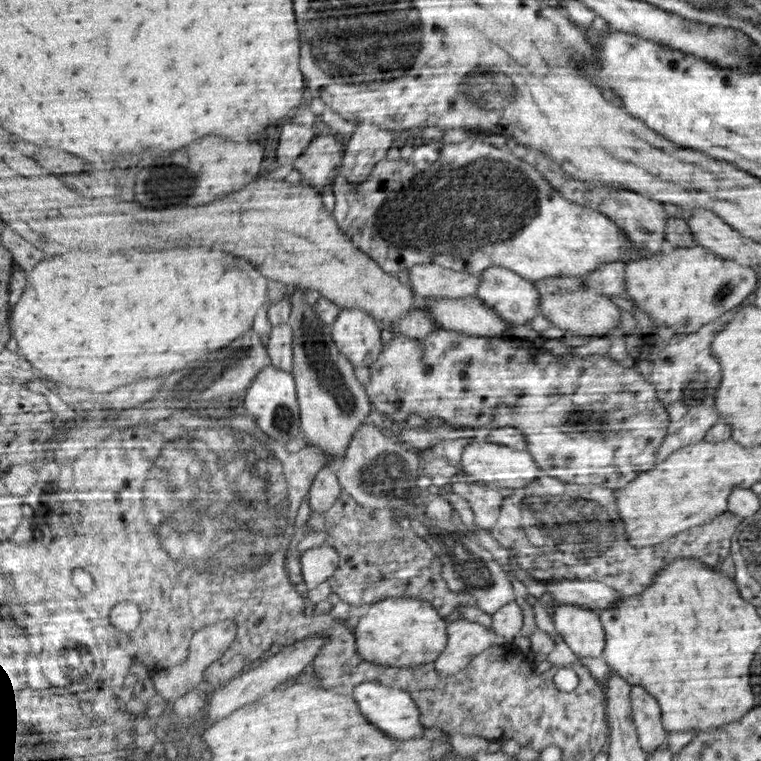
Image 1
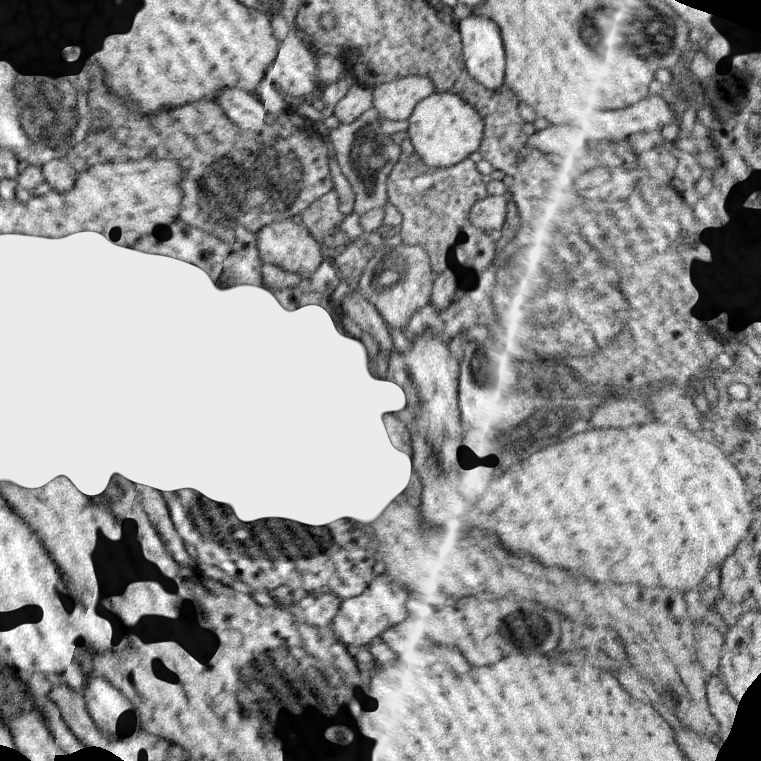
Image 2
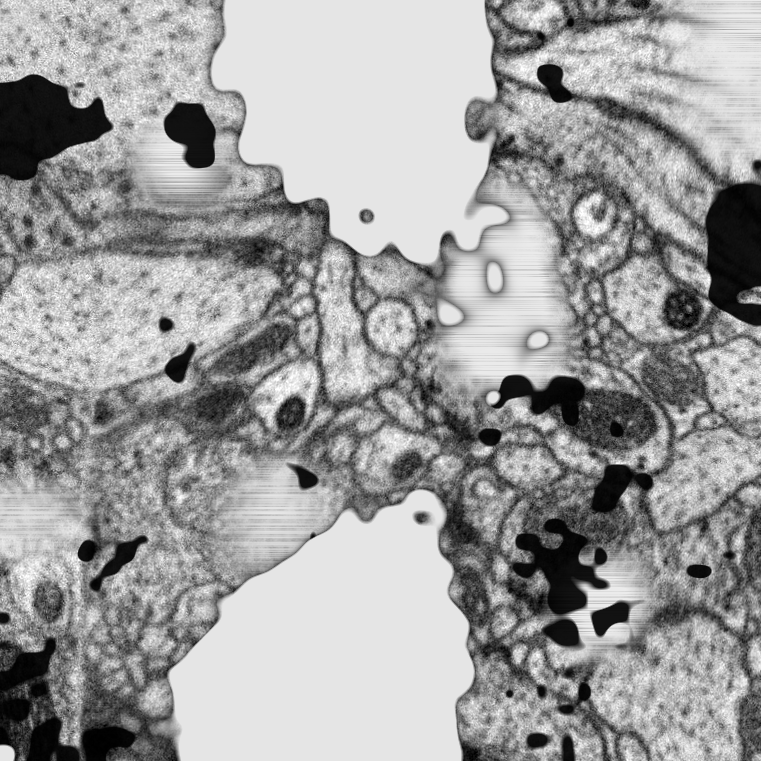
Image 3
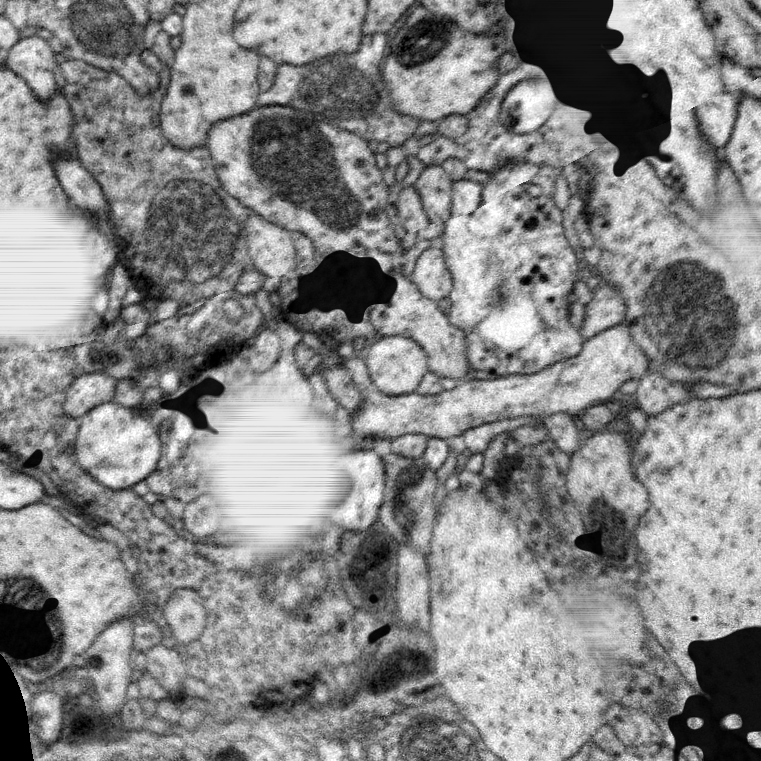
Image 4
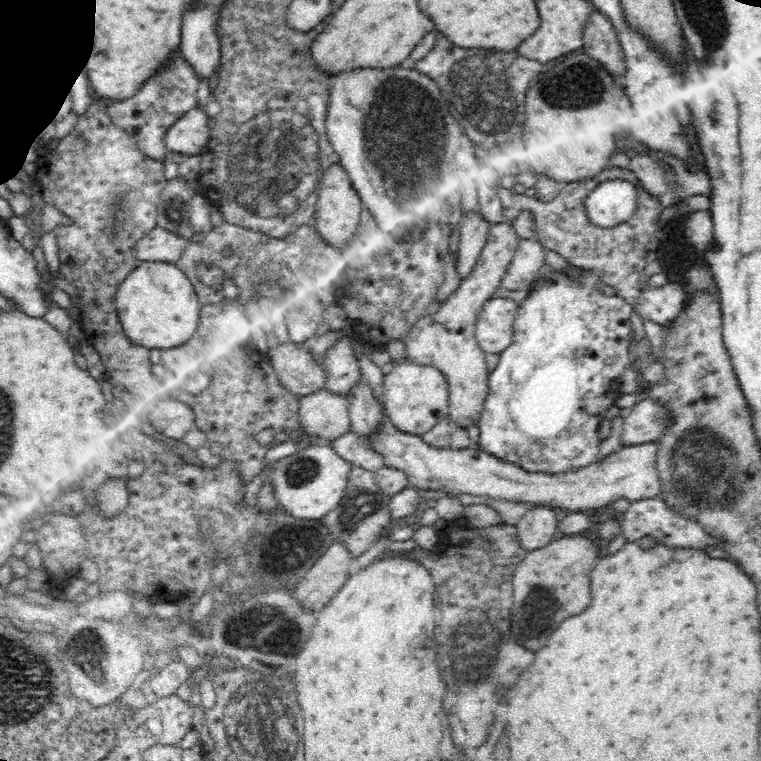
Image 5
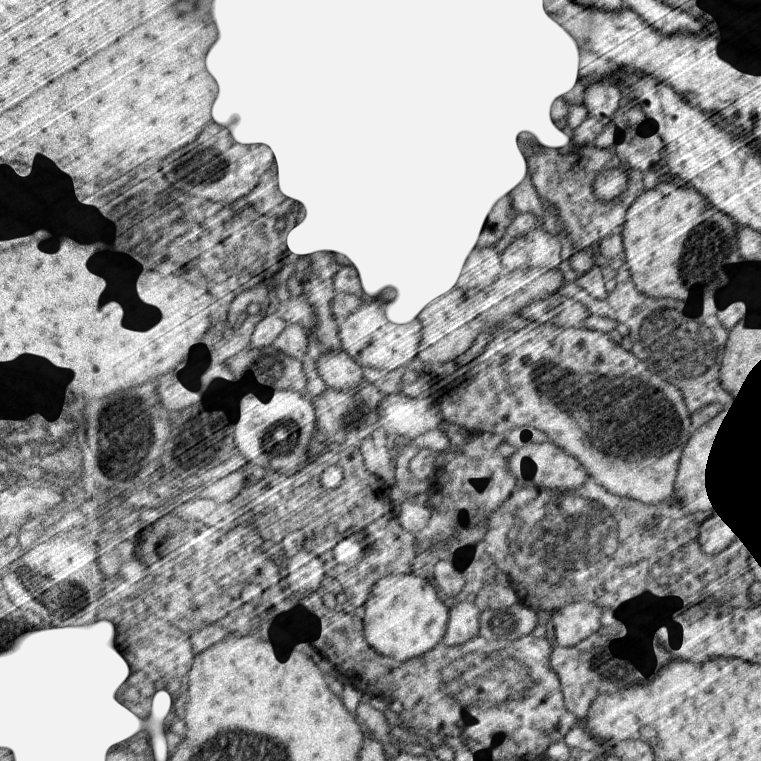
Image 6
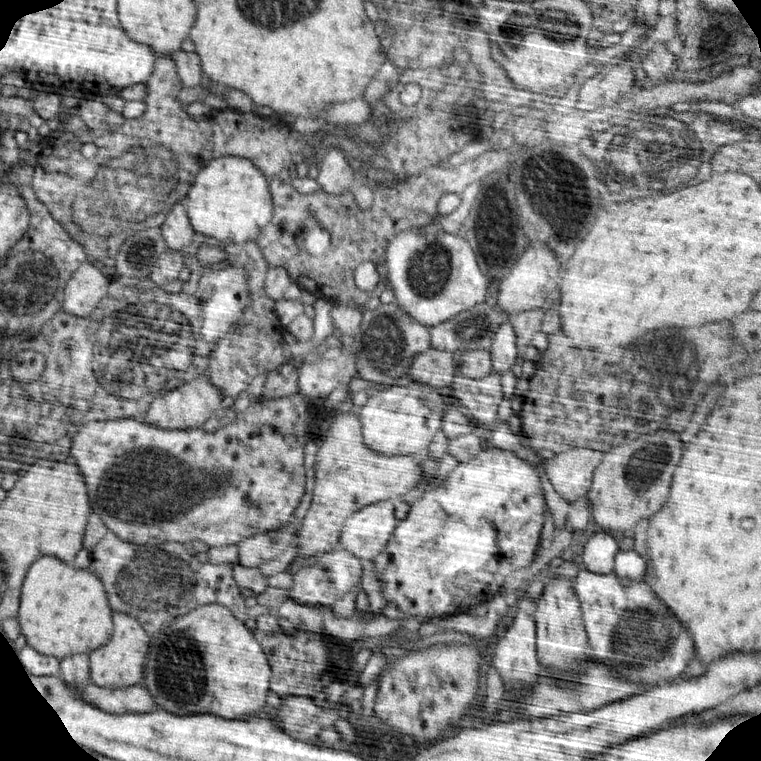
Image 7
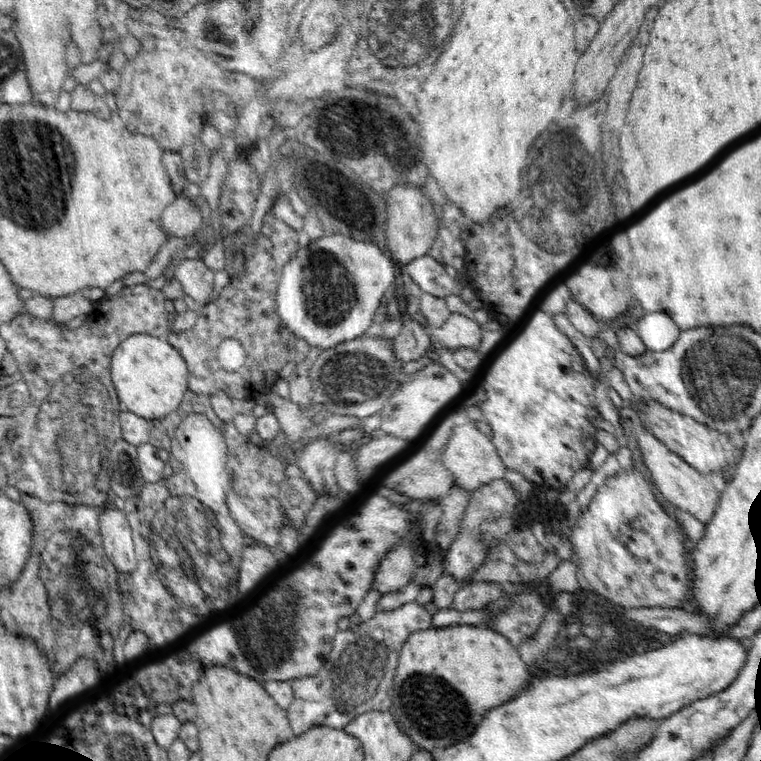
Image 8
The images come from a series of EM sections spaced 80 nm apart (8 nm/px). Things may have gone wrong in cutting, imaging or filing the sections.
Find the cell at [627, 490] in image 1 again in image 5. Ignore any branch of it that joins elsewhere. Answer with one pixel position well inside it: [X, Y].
[378, 25]

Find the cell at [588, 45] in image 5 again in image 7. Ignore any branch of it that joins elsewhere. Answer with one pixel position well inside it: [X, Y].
[133, 698]

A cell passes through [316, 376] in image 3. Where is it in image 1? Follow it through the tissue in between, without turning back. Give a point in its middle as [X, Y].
[275, 400]

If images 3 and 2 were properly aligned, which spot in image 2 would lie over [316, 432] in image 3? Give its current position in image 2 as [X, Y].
[455, 333]

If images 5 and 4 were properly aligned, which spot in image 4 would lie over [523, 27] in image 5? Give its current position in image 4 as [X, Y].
[349, 16]

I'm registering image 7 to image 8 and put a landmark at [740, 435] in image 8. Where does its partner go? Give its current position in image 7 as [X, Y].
[602, 695]

